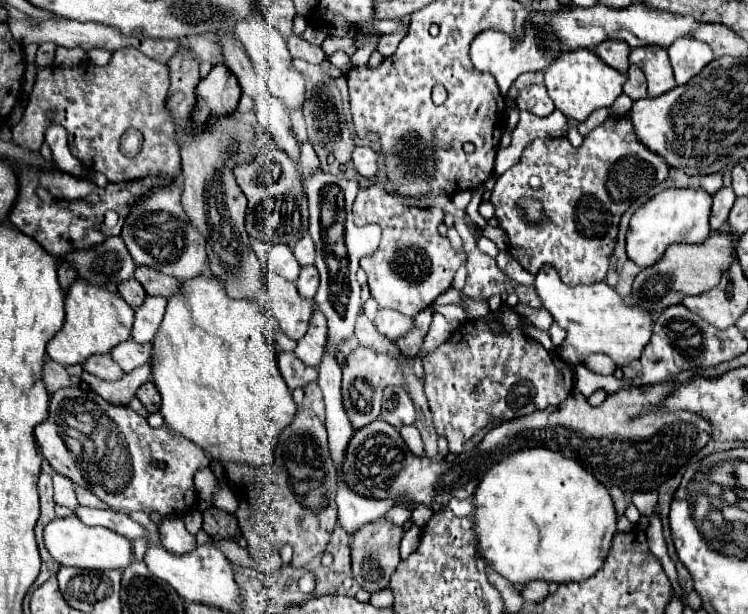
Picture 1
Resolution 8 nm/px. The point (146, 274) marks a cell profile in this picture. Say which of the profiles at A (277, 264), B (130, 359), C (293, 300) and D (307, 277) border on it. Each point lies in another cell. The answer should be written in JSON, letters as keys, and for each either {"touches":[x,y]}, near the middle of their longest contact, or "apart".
{"A":"apart","B":"apart","C":"apart","D":"apart"}

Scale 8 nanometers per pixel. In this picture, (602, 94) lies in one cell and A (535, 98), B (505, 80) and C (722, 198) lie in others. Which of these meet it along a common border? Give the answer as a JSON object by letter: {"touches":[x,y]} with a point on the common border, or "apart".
{"A":{"touches":[549,95]},"B":{"touches":[553,60]},"C":"apart"}

